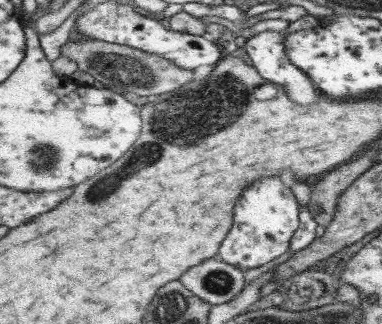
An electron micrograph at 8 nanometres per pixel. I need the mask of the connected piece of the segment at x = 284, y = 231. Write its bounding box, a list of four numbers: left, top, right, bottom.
[219,178,297,270]

